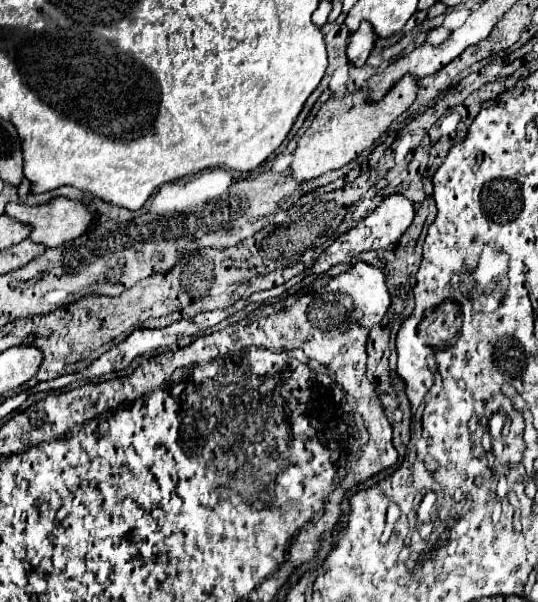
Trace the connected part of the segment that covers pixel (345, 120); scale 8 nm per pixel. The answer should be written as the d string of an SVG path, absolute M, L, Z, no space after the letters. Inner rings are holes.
M405 75L389 93L375 105L365 103L363 93L351 93L345 97L331 97L315 115L313 123L307 127L307 131L297 141L297 149L293 153L293 163L289 165L289 175L295 181L311 181L327 171L339 169L351 161L355 161L367 147L371 147L385 131L387 127L409 109L409 105L415 101L417 81L409 75Z

